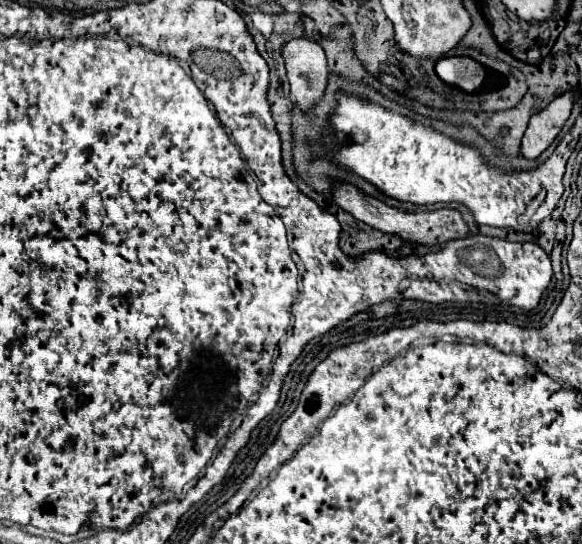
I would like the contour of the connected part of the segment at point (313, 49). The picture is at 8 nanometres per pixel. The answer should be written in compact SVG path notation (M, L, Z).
M291 39L283 43L281 57L285 61L291 95L301 109L315 105L327 85L327 59L319 43L309 39Z

